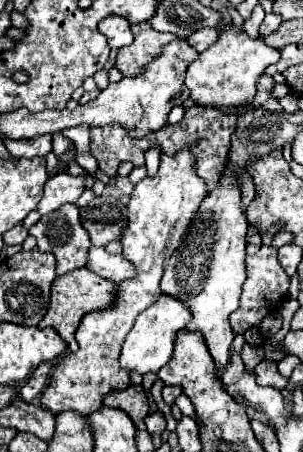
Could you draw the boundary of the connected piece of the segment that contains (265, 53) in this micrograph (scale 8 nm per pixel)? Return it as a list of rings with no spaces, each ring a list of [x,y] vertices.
[[[222,24],[218,28],[218,42],[204,50],[186,72],[186,86],[198,106],[248,106],[248,100],[256,96],[256,80],[264,74],[266,66],[278,62],[280,52],[266,46],[262,38],[250,38],[242,28]]]

